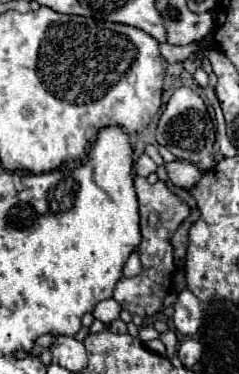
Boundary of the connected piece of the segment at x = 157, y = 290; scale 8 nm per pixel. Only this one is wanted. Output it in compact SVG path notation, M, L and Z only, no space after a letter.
M135 176L133 184L135 184L137 198L139 198L141 234L143 234L143 240L141 240L137 252L141 256L145 272L139 276L133 276L133 278L121 278L115 286L113 298L121 304L123 310L127 310L131 314L139 314L143 318L151 318L163 308L163 298L167 294L165 284L171 284L171 274L175 270L171 238L173 238L175 230L179 228L179 224L191 214L191 208L177 194L173 194L167 188L167 184L161 180L157 180L155 184L149 184L145 178Z

